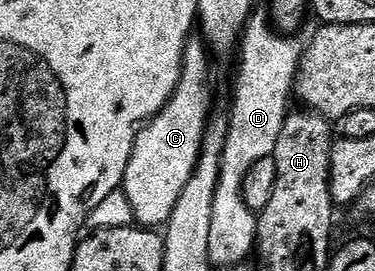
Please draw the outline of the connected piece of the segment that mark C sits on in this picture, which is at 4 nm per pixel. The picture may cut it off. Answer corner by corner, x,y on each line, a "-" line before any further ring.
191,40
187,43
183,53
183,75
173,96
167,101
167,107
136,133
131,159
123,177
121,189
125,192
125,196
129,196
129,204
133,204
133,216
136,223
143,228
166,227
169,216
173,216
173,208
177,204
177,199
181,197
181,192
185,192
185,184
189,184
189,176
193,176
193,172
197,168
207,123
213,117
213,111
211,111
211,62
207,59
209,50
202,41
199,41
200,43
195,41

